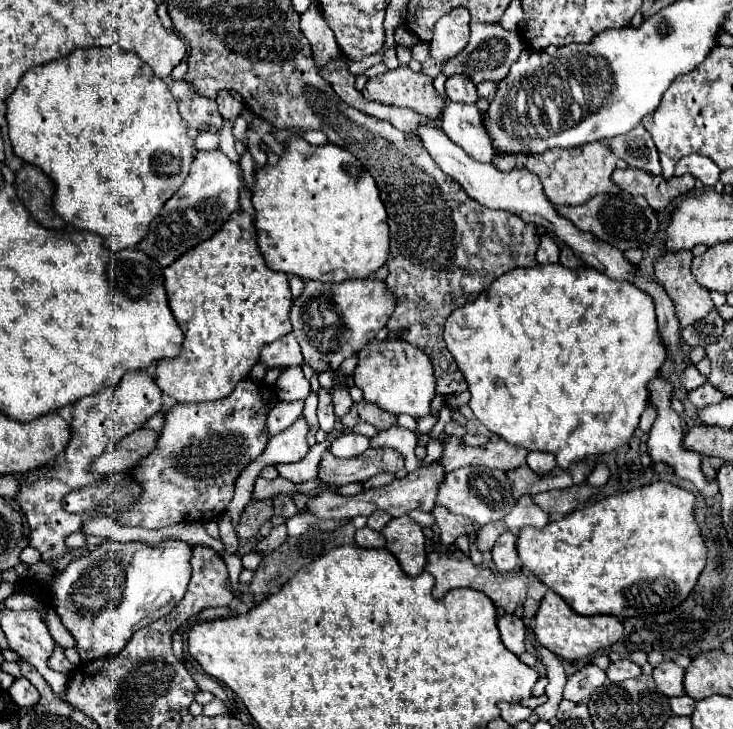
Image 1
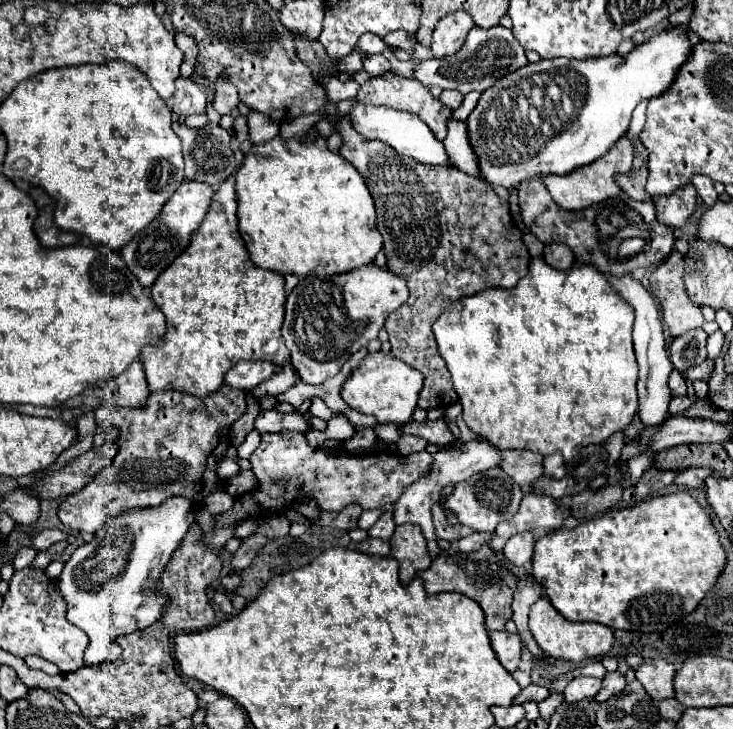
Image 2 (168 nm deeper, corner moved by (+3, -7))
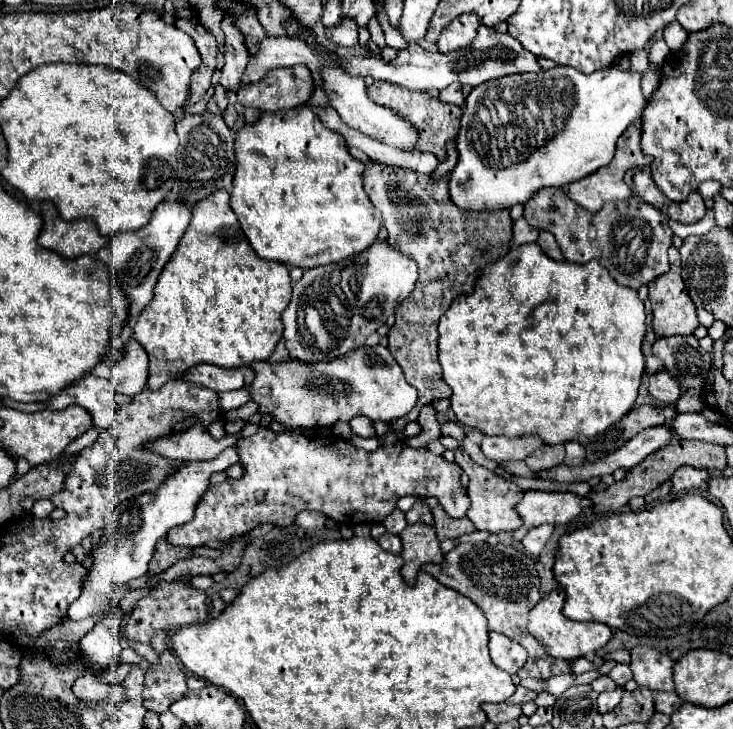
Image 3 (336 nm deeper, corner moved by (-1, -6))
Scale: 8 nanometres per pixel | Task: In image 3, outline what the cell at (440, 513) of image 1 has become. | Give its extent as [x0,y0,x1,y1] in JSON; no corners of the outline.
[432,504,474,540]

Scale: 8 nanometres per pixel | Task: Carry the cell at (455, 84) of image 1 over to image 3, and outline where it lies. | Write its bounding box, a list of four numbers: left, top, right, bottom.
[440,84,464,106]

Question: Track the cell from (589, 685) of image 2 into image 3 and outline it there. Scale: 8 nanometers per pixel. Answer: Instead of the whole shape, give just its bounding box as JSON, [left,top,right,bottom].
[592,676,618,692]

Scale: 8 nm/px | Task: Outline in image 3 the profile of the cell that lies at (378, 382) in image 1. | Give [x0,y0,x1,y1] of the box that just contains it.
[246,344,418,428]

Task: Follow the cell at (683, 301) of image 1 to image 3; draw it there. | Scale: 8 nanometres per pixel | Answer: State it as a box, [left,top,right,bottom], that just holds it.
[648,246,698,336]

